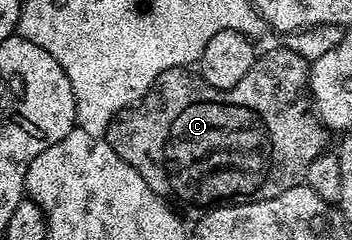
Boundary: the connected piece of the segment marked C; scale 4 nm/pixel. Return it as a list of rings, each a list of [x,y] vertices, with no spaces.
[[[287,48],[270,50],[263,58],[262,55],[255,57],[252,68],[248,68],[244,80],[240,80],[240,84],[236,84],[230,90],[212,88],[212,84],[208,84],[195,71],[194,74],[192,71],[193,69],[190,68],[173,66],[168,72],[160,72],[158,79],[150,85],[150,91],[139,102],[122,110],[114,117],[104,135],[105,141],[114,149],[114,153],[124,159],[142,177],[144,184],[148,184],[148,188],[152,188],[152,192],[159,198],[175,207],[183,206],[186,210],[198,210],[197,212],[212,210],[215,206],[239,206],[249,202],[272,200],[272,196],[280,196],[280,192],[288,192],[288,188],[299,185],[305,179],[308,164],[312,164],[312,160],[327,149],[328,131],[314,113],[310,97],[310,62]]]

